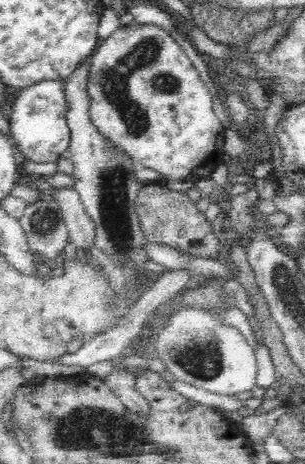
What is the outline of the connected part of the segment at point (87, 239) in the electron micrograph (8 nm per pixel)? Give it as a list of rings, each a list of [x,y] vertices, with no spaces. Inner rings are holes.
[[[62,186],[53,188],[51,195],[61,207],[71,244],[75,244],[80,253],[86,253],[95,244],[96,224],[87,214],[80,194],[73,186]]]

